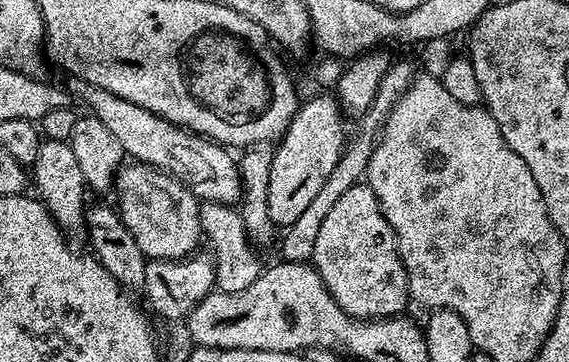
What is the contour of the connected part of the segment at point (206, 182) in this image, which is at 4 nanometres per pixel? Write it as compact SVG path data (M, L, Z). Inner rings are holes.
M67 74L64 80L62 86L72 99L77 104L82 103L91 116L102 119L102 124L118 138L118 143L122 143L125 154L133 162L152 165L164 173L179 178L200 201L213 201L230 206L235 206L239 202L240 166L234 157L228 154L231 152L225 146L190 133L187 129L181 129L165 117L146 111L146 107L130 103L130 99L122 99L110 91L102 91L102 87L80 76Z

